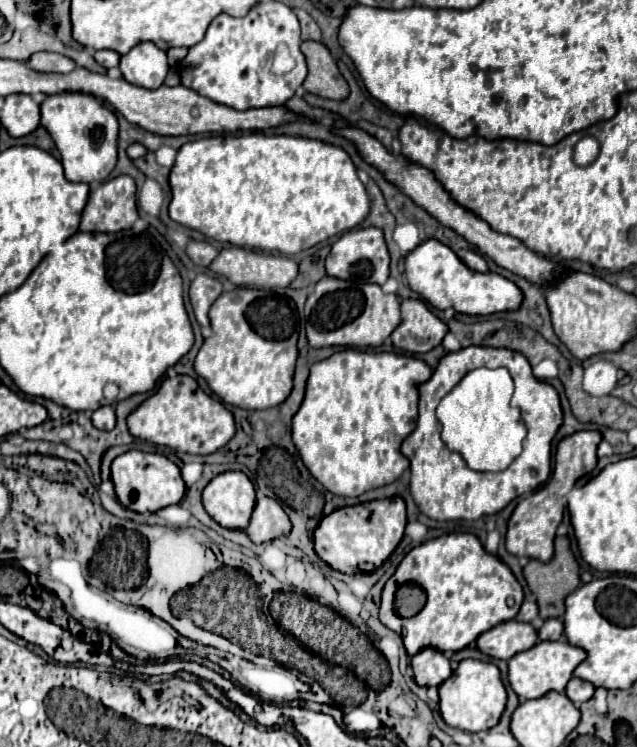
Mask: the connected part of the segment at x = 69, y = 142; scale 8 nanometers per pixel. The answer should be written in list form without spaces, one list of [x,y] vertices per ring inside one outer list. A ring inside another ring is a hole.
[[[85,92],[49,94],[41,102],[41,126],[53,138],[61,152],[65,178],[71,182],[97,184],[103,182],[117,164],[117,116],[105,104]]]

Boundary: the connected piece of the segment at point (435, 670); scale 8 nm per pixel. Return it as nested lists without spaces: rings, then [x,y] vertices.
[[[425,648],[415,654],[411,668],[419,686],[441,686],[453,672],[449,658],[435,648]]]

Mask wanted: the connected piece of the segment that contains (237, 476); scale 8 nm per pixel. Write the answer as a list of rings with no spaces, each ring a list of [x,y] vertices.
[[[243,472],[217,474],[203,490],[207,514],[229,530],[245,530],[255,508],[253,482]]]

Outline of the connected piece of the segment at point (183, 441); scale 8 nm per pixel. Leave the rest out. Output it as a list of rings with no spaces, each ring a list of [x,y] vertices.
[[[165,378],[159,392],[149,396],[129,418],[129,432],[151,444],[161,444],[189,454],[213,454],[235,436],[233,414],[213,396],[209,396],[195,378]]]

